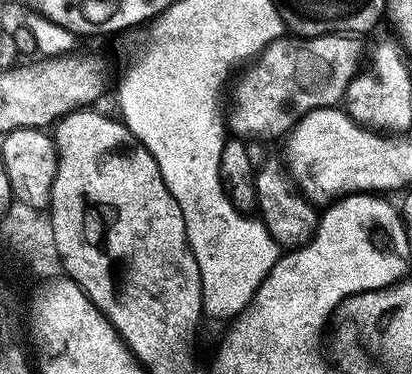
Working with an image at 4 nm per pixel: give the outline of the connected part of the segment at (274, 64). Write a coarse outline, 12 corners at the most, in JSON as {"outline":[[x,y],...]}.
{"outline":[[338,33],[282,37],[239,87],[230,130],[284,136],[340,104]]}

